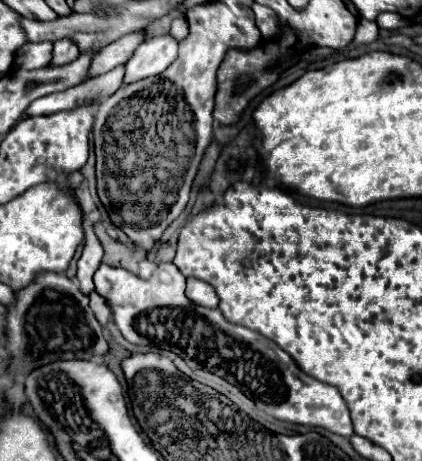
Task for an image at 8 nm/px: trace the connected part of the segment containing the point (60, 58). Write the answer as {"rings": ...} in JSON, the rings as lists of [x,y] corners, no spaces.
{"rings":[[[58,39],[54,43],[54,59],[52,65],[64,65],[76,59],[76,55],[80,55],[78,45],[72,39]]]}

